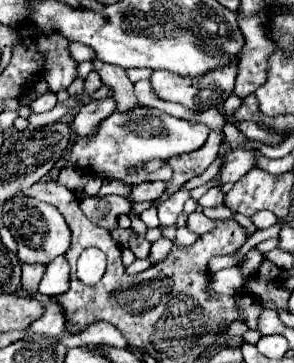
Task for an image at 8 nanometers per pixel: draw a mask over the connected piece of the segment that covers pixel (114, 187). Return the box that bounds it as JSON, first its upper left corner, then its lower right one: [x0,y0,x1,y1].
[95,180,131,198]

